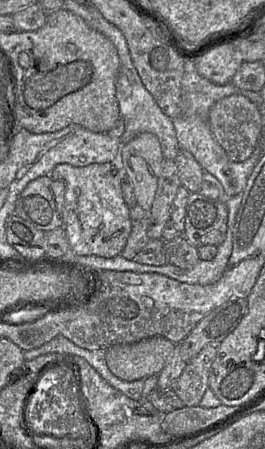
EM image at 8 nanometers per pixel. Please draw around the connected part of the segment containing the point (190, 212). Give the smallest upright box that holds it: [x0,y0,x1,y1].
[183,192,228,247]

